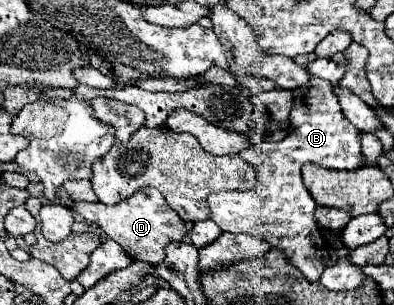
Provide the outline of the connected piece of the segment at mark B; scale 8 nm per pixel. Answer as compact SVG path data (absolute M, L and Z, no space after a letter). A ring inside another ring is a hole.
M311 76L309 84L293 90L295 106L291 110L291 128L285 140L273 144L253 144L241 152L241 158L255 166L257 184L243 194L215 192L207 196L209 218L217 222L223 232L251 234L259 240L269 242L285 252L287 260L297 266L307 280L317 280L325 270L323 252L327 242L319 230L315 216L316 202L301 180L301 168L305 162L329 166L337 170L355 170L363 162L359 130L339 110L335 94L331 94L331 82Z

